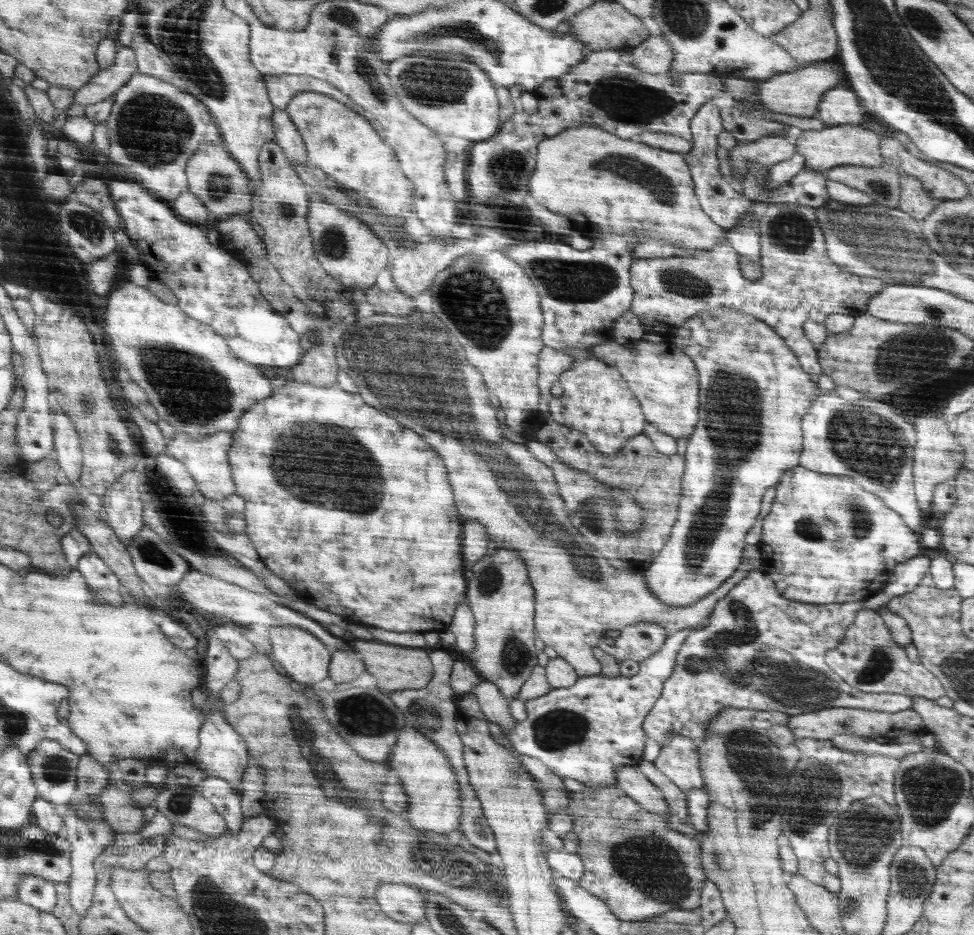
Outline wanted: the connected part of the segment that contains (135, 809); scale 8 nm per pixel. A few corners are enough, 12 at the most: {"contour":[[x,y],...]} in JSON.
{"contour":[[142,759],[111,766],[100,794],[117,832],[142,832],[149,823],[135,792],[153,786]]}

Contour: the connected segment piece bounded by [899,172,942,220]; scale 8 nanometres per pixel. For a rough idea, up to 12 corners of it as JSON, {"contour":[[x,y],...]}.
{"contour":[[903,173],[900,210],[924,220],[942,200],[932,198],[923,183]]}

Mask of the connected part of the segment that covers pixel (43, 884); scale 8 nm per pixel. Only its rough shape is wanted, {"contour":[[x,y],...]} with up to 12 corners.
{"contour":[[27,874],[21,900],[53,912],[59,902],[57,884]]}

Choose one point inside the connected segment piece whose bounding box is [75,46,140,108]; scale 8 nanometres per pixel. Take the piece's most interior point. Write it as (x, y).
(109, 82)

